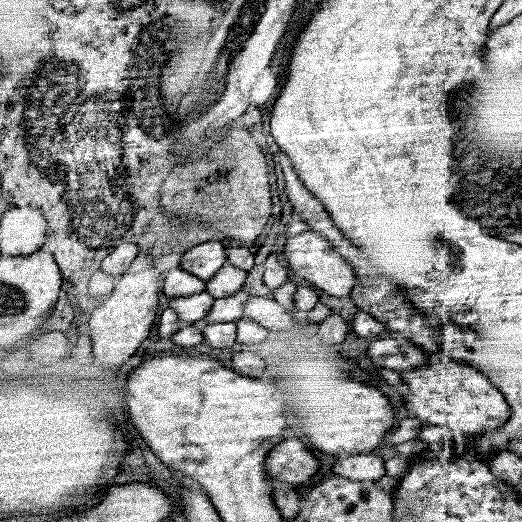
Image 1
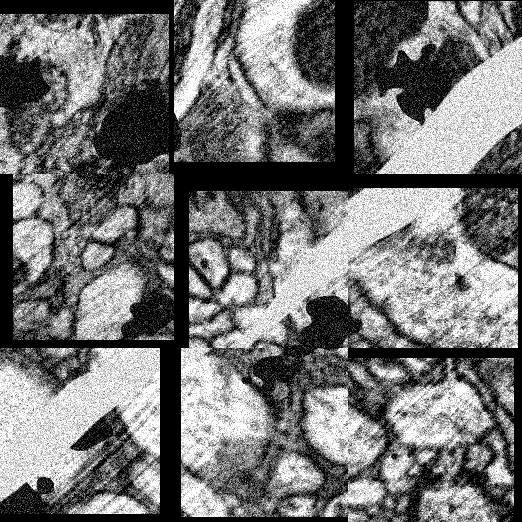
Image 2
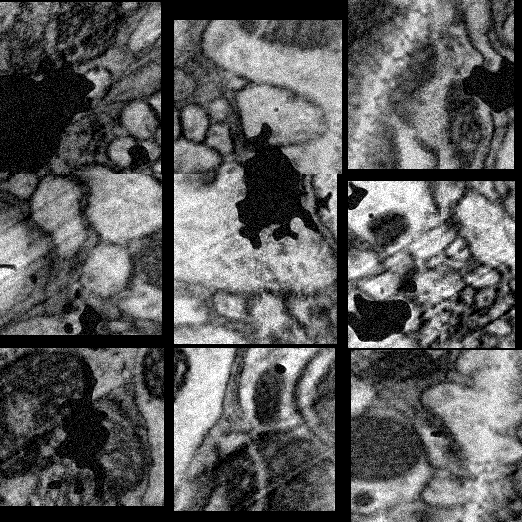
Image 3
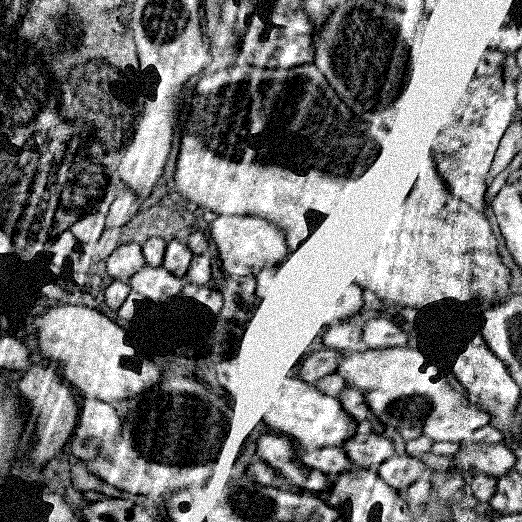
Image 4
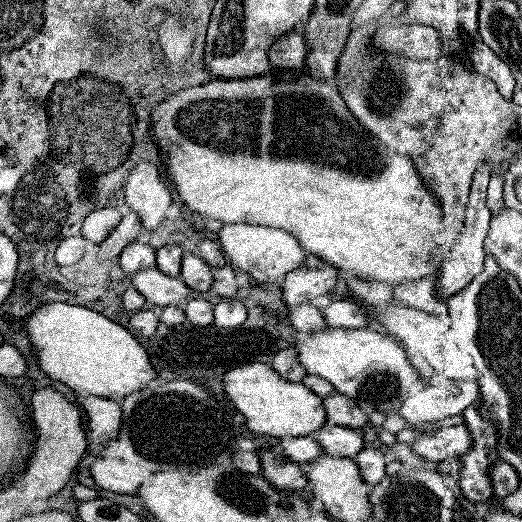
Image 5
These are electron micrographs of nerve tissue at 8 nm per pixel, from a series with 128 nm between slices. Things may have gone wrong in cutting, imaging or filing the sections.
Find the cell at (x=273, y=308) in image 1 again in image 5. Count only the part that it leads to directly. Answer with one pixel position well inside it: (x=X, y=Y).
(x=159, y=290)

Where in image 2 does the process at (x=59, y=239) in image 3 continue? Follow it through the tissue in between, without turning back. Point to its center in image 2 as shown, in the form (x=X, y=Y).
(x=110, y=305)

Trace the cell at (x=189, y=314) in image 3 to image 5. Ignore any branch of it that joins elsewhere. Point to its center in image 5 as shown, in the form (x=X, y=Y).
(x=345, y=314)

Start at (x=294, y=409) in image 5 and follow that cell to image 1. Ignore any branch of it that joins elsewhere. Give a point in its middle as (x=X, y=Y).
(x=352, y=418)

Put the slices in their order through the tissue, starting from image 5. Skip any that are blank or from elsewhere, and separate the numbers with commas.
5, 4, 3, 2, 1

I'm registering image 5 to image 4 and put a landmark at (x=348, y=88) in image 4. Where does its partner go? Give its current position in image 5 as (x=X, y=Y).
(x=365, y=96)

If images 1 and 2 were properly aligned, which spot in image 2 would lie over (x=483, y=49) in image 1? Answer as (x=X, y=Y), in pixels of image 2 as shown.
(x=466, y=21)

